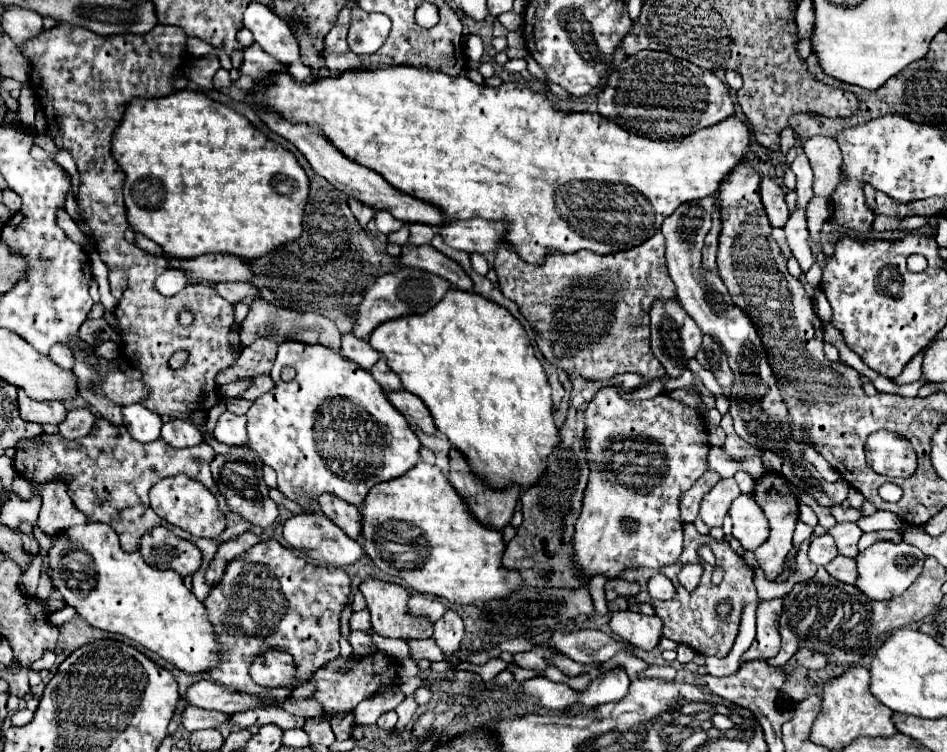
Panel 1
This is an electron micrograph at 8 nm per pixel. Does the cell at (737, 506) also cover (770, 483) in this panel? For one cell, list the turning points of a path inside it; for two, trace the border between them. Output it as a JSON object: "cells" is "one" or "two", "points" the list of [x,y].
{"cells":"two","points":[[752,495],[755,502],[763,510],[763,514],[767,517],[770,526],[769,537],[753,554]]}

